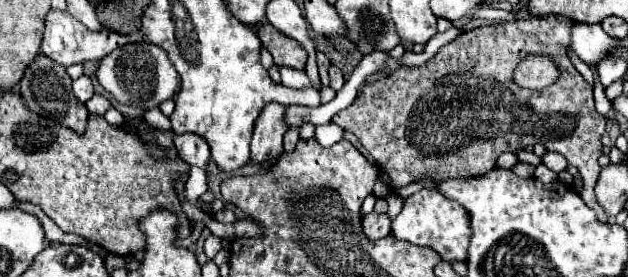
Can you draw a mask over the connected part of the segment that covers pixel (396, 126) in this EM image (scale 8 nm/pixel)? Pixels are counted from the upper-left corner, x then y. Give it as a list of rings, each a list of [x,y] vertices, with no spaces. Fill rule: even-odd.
[[[543,16],[543,18],[529,18],[529,20],[513,20],[493,26],[481,26],[465,32],[463,36],[455,38],[447,46],[439,48],[439,52],[423,66],[401,66],[391,72],[387,78],[367,84],[353,104],[339,114],[333,116],[333,122],[353,132],[357,140],[367,148],[373,156],[375,164],[381,170],[383,180],[391,186],[405,186],[415,182],[419,176],[433,176],[433,178],[469,178],[469,176],[483,176],[485,172],[495,168],[495,160],[501,152],[515,152],[533,144],[541,144],[547,150],[555,150],[567,158],[569,164],[577,166],[583,178],[583,192],[581,198],[591,206],[599,220],[607,222],[607,212],[595,202],[595,182],[599,178],[601,166],[599,156],[603,154],[603,132],[607,126],[607,118],[603,118],[595,110],[593,100],[593,86],[583,80],[583,76],[573,68],[567,58],[567,42],[571,42],[571,22],[565,16]],[[527,54],[547,54],[555,58],[561,76],[557,82],[543,90],[527,90],[515,86],[513,72]]]

